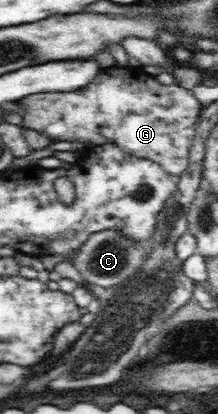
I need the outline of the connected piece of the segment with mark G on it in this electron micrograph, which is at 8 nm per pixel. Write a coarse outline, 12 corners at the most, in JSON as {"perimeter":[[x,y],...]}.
{"perimeter":[[136,64],[17,105],[20,129],[114,144],[174,177],[201,103]]}

